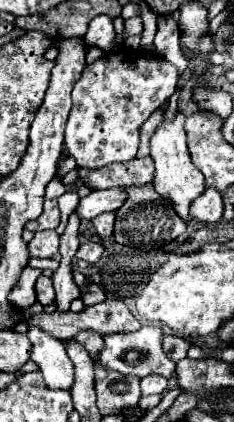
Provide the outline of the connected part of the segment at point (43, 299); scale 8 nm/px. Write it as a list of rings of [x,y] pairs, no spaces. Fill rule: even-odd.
[[[47,276],[37,278],[35,292],[37,292],[37,302],[43,304],[43,306],[47,306],[47,304],[51,304],[55,300],[55,290],[53,290],[51,278],[47,278]]]

